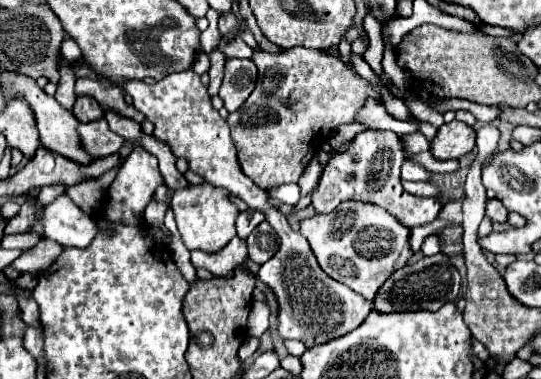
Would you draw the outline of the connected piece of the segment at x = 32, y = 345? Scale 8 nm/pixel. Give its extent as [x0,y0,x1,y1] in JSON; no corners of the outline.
[25,327,43,357]

